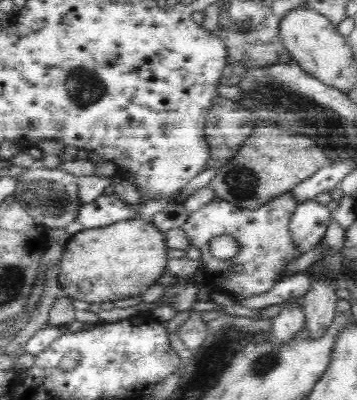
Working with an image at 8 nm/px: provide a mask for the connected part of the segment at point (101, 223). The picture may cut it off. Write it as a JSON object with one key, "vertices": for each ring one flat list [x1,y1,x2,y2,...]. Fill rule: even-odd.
{"vertices":[[103,192,92,202,79,207,79,213,73,223,69,223,65,229,70,235,83,231,84,229,95,229,95,227,106,227,109,224,121,220,133,219,135,212,131,205,119,198,115,193,105,194]]}

